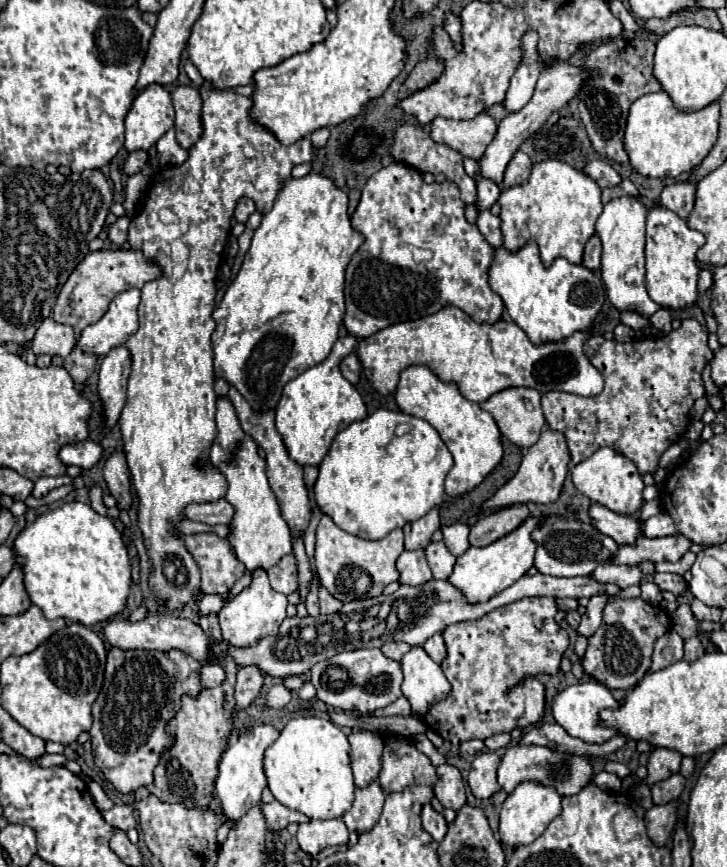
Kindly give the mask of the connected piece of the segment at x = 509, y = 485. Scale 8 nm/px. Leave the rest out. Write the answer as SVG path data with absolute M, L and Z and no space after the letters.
M544 430L540 434L540 440L528 448L524 454L518 472L510 482L506 482L490 500L482 504L482 508L504 508L504 504L550 504L556 502L564 484L564 478L568 474L568 462L570 462L570 452L566 446L566 438L560 432L554 430Z

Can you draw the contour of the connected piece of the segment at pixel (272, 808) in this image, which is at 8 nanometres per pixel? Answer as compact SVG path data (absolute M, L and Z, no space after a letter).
M270 802L270 804L262 804L262 808L260 808L262 812L264 812L264 818L266 818L266 826L270 828L270 830L274 830L274 832L280 832L280 830L284 830L290 822L306 822L306 820L310 820L308 816L304 816L304 814L300 814L300 812L294 812L294 810L290 810L290 808L286 808L286 806L282 806L280 802Z

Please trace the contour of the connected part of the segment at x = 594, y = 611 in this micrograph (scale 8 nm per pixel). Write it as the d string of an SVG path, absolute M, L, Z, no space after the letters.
M600 594L600 596L592 596L592 598L590 598L590 602L588 602L588 606L586 606L586 614L582 616L582 622L580 622L578 628L576 628L576 632L578 632L580 636L590 638L590 636L596 632L596 628L598 628L600 622L602 622L602 610L604 610L604 606L606 606L606 600L608 600L606 594Z

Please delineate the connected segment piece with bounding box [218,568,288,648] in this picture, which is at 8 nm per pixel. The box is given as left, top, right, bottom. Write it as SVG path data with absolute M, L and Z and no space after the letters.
M256 568L252 572L250 586L246 586L232 602L228 602L218 612L222 638L228 640L230 644L238 646L238 648L252 646L262 636L270 636L270 634L276 634L278 632L278 626L286 618L286 606L288 606L286 596L280 594L280 592L276 592L276 590L272 590L272 586L268 582L268 576L266 576L266 570L264 568Z

